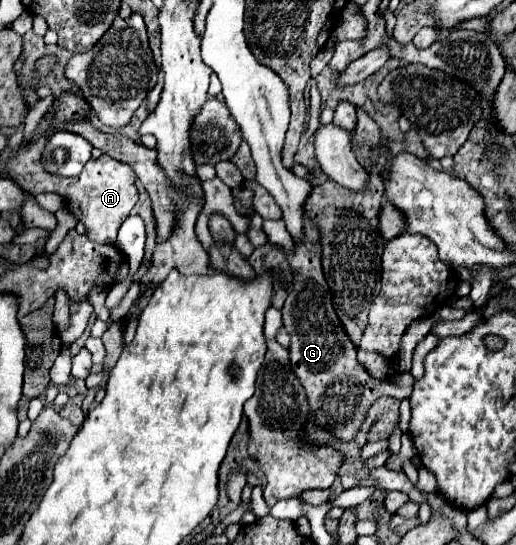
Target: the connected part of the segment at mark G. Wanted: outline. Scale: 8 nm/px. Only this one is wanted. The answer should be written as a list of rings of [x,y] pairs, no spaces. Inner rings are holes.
[[[307,216],[305,232],[307,236],[303,244],[297,246],[295,256],[287,256],[295,274],[295,288],[283,306],[285,330],[291,336],[289,360],[293,374],[301,380],[305,388],[307,402],[313,414],[313,424],[325,428],[343,442],[351,442],[357,436],[371,404],[385,394],[399,400],[409,398],[415,378],[409,372],[399,372],[377,380],[363,368],[363,364],[359,364],[357,346],[353,344],[335,314],[331,292],[321,270],[319,232],[315,232],[315,224],[311,224]]]

